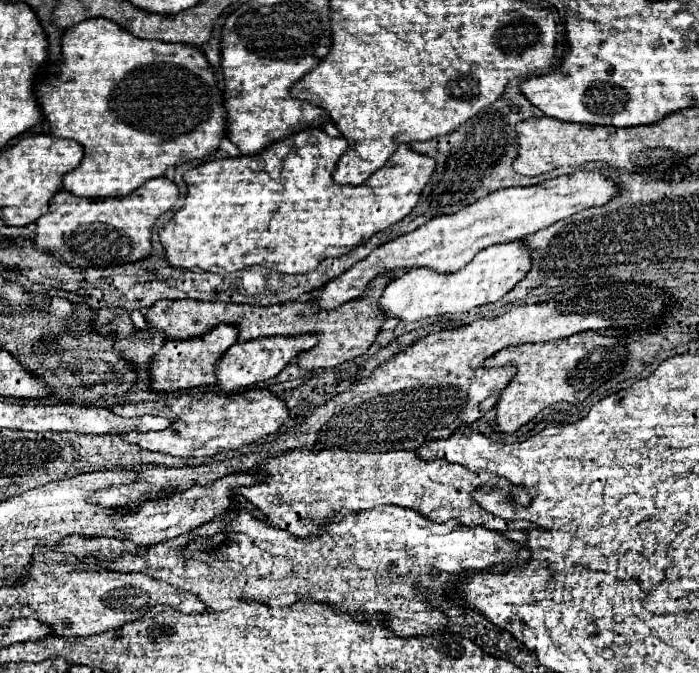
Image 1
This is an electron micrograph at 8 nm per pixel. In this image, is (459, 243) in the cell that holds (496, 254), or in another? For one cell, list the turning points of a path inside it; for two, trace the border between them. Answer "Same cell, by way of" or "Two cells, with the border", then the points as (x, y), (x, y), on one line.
Two cells, with the border (411, 269), (427, 268), (442, 274), (454, 273), (468, 265), (481, 249), (486, 249), (491, 247), (491, 245), (512, 243), (513, 241), (520, 240)

